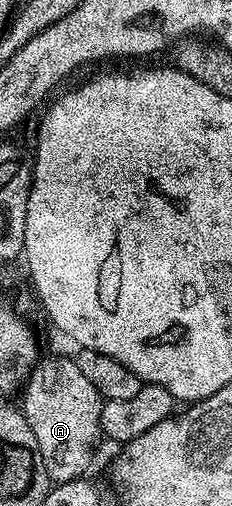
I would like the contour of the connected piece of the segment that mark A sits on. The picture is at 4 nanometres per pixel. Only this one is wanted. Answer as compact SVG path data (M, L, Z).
M47 356L36 363L22 385L23 417L37 438L37 450L45 466L47 476L55 484L80 479L95 456L95 447L103 436L101 410L104 398L81 374L77 362L68 356Z

